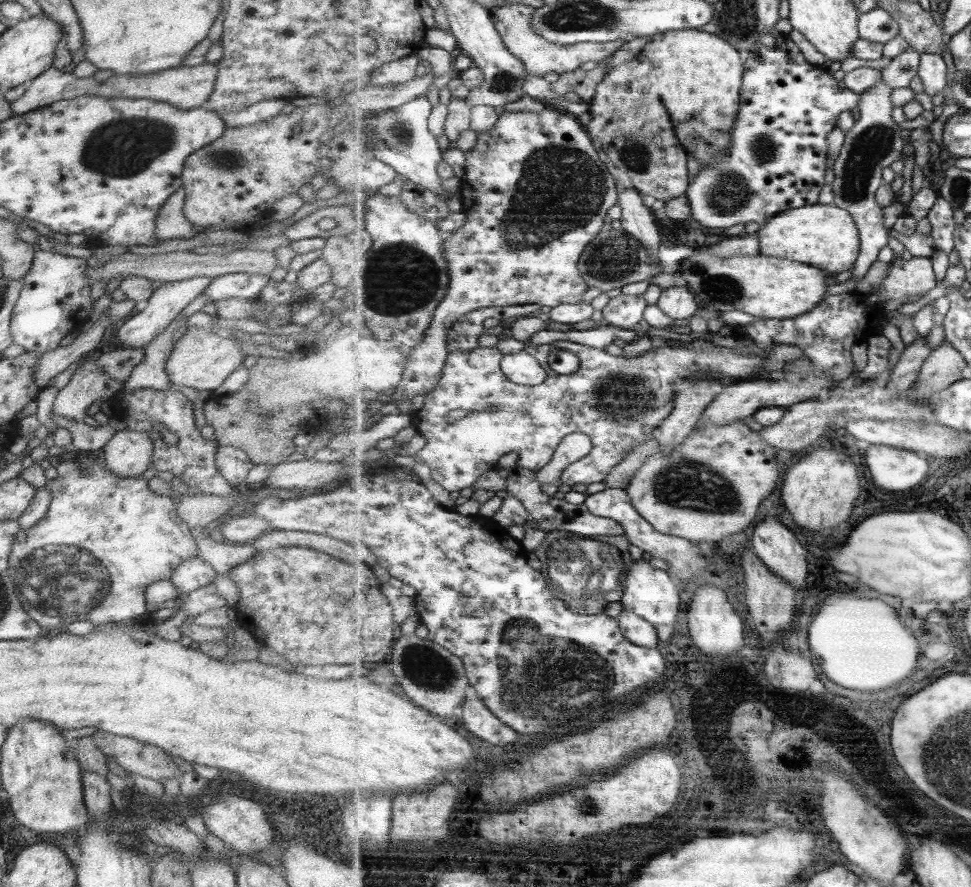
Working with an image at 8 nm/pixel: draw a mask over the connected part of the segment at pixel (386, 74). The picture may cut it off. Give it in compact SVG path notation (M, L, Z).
M419 54L401 58L393 63L385 64L373 72L373 80L370 85L394 86L418 78L418 64L423 59Z

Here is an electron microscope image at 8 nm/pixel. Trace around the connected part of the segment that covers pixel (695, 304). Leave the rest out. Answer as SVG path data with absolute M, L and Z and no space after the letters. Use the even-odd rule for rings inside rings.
M688 284L685 286L675 285L663 290L658 303L666 314L676 320L690 318L690 316L696 314L696 310L703 308L695 292Z

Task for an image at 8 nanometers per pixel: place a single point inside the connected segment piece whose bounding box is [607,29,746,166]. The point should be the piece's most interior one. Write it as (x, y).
(701, 75)

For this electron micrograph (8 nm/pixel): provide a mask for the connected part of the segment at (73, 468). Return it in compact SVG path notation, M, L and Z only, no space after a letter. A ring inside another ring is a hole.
M78 455L70 460L60 462L57 467L58 476L48 480L47 485L51 488L51 503L44 518L33 524L26 530L21 530L16 535L14 544L11 546L9 556L9 575L14 584L17 584L17 592L23 607L29 615L48 633L54 633L63 626L74 624L76 620L88 620L90 624L99 625L107 622L130 623L134 618L146 614L149 606L145 599L145 592L153 582L172 578L177 566L188 564L198 558L199 546L191 535L191 528L178 516L175 509L176 502L172 497L162 496L150 490L148 480L142 475L138 478L118 478L112 474L105 462L88 462L88 459Z

